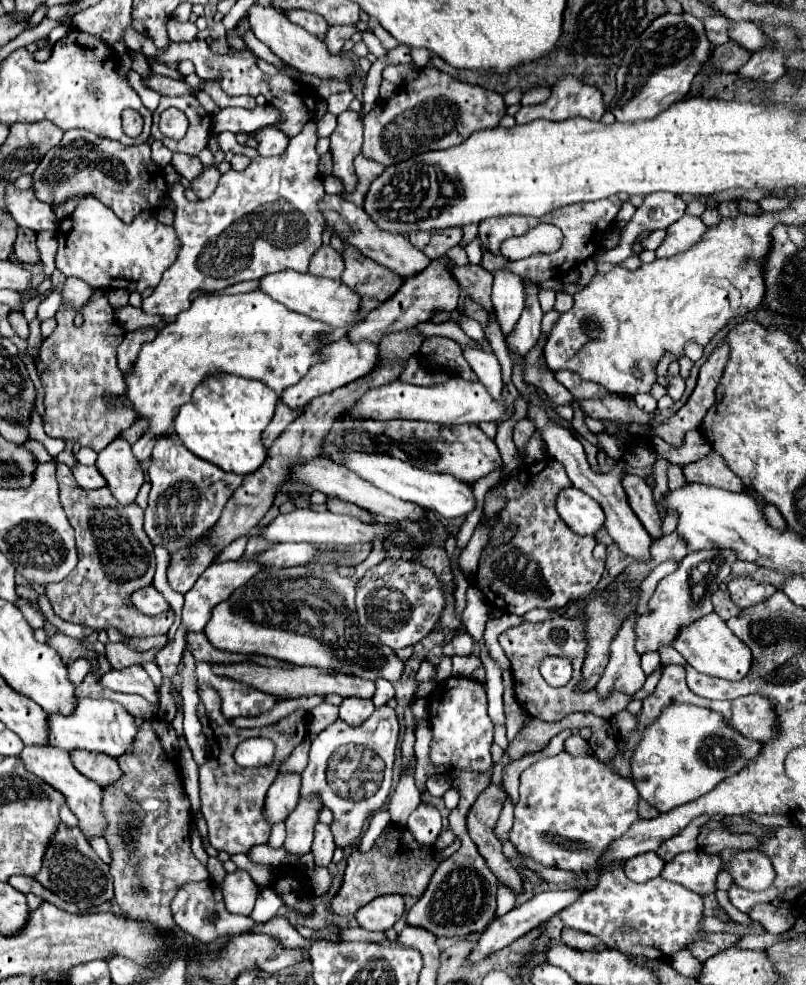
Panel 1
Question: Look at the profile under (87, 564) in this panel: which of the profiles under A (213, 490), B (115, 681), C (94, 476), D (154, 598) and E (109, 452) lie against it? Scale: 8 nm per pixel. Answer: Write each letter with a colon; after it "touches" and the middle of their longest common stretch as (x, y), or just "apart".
A: touches (144, 529)
B: apart
C: touches (81, 487)
D: touches (140, 610)
E: touches (116, 499)

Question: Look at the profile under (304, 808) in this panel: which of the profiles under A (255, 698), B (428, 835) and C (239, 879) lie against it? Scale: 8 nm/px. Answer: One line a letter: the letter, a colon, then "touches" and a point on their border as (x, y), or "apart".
A: apart
B: apart
C: apart

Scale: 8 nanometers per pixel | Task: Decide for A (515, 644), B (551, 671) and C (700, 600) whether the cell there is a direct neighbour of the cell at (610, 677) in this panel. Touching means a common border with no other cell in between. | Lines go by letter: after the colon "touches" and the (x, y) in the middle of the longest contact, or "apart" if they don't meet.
A: touches (611, 690)
B: apart
C: touches (635, 637)

